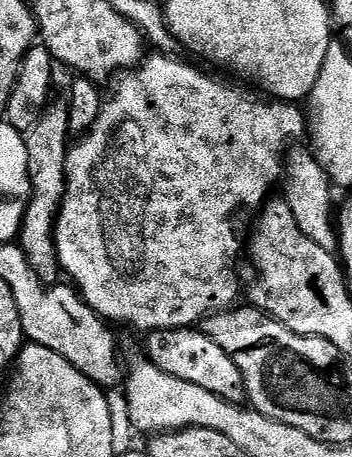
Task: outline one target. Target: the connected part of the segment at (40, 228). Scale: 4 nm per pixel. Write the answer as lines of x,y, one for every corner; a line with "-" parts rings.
51,101
42,114
42,119
25,131
24,137
28,148
30,203
22,221
20,245
42,281
54,284
60,278
58,253
54,243
54,225
58,219
58,212
62,209
62,197
66,194
66,158
70,155
72,145
69,105
65,101

